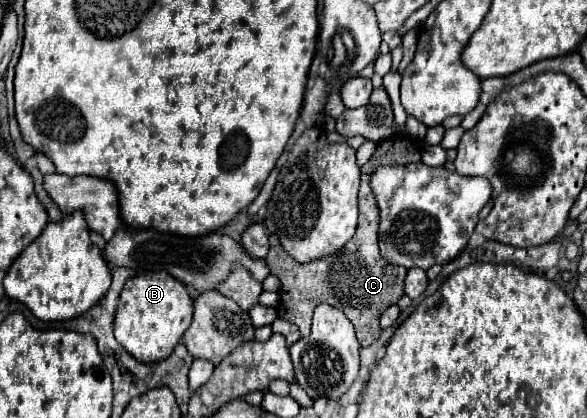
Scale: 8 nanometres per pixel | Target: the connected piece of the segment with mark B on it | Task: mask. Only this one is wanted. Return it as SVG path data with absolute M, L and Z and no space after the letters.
M147 272L125 282L115 314L115 338L139 362L167 358L193 318L193 302L183 282L163 272Z

